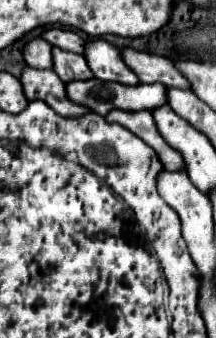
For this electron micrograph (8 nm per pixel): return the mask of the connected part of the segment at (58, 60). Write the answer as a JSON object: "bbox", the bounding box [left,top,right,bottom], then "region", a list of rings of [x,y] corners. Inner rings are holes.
{"bbox":[53,48,93,82],"region":[[[53,48],[53,70],[63,82],[93,78],[93,72],[89,70],[87,60],[81,54],[65,52],[61,48]]]}

